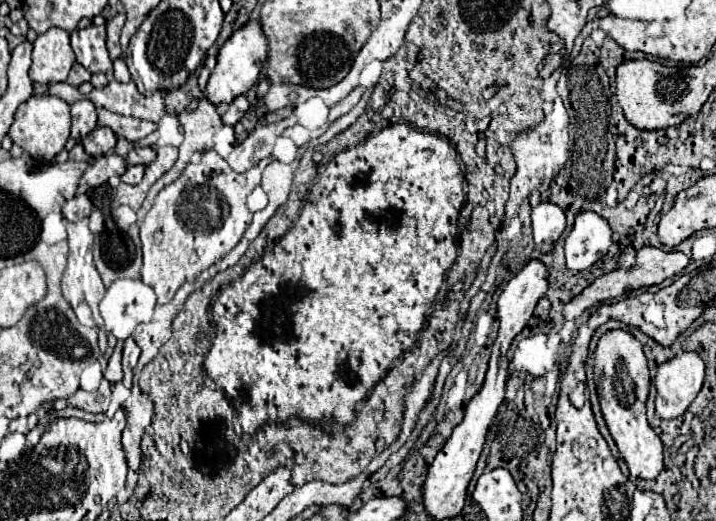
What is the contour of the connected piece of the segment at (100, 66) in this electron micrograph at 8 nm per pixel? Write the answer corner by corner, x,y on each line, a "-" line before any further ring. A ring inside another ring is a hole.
87,26
71,34
71,46
77,56
77,62
85,66
91,74
103,72
107,76
113,74
113,62
107,54
105,46
105,26

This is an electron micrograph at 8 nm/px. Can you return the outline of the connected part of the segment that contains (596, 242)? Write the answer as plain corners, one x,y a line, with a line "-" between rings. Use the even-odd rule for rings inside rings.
581,212
571,234
565,238
565,262
569,270
581,272
601,260
611,246
611,228
595,212

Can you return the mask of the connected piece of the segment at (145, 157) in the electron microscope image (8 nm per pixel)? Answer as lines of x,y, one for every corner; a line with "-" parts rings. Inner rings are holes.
135,146
133,150
129,150
129,154
127,154
127,162
133,166
133,164
143,164
143,166
147,166
147,164
151,164
155,160
155,150
153,148
149,148
149,146
145,146
145,148
139,148
139,146

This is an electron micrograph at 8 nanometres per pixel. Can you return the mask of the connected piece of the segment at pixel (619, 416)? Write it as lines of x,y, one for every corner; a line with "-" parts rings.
611,330
601,336
595,350
595,384
599,408
629,474
643,480
655,480
663,470
663,444
645,418
645,400
651,380
643,346
631,332

